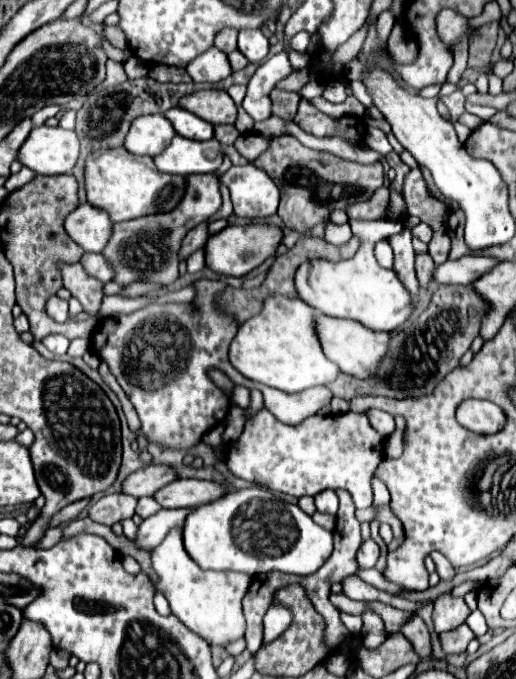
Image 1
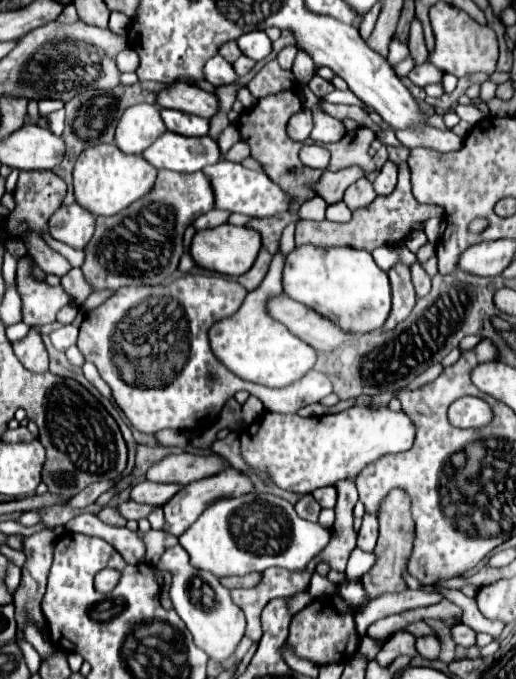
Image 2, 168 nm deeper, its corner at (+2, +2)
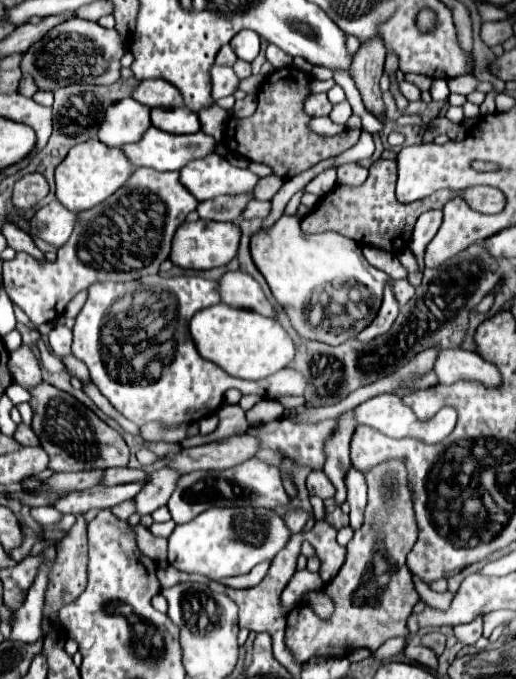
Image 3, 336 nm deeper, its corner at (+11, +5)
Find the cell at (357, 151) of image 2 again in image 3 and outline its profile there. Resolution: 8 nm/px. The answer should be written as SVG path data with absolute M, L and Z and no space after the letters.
M293 65L273 71L257 95L259 97L257 111L245 119L237 119L237 117L229 119L225 131L225 145L229 147L229 151L249 161L269 165L273 169L273 175L281 179L291 179L303 173L305 169L313 167L315 163L327 157L335 157L337 153L343 153L349 147L353 147L359 141L361 135L359 129L353 131L345 129L335 137L319 137L309 131L307 127L309 117L303 111L303 99L309 95L307 89L309 81L311 75L303 73L301 69L297 71L297 67Z

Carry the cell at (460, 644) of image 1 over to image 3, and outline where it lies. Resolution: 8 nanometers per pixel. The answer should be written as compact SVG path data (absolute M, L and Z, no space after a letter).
M477 617L477 619L471 621L471 623L453 627L453 633L455 633L457 641L461 641L461 643L465 643L465 645L473 645L473 643L481 637L481 631L483 631L483 619L481 619L481 617Z

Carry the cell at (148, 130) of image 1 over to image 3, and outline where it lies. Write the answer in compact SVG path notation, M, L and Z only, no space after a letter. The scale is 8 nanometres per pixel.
M121 99L121 103L113 103L113 107L105 111L99 139L109 147L137 143L151 125L149 111L151 109L147 105L141 105L135 99Z

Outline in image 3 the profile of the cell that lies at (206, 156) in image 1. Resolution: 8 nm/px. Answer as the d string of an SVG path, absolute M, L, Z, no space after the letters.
M149 127L145 131L143 139L137 143L125 145L123 153L137 167L153 167L157 171L179 171L181 167L185 167L185 163L189 163L193 159L201 159L201 157L213 153L213 149L215 149L215 139L211 135L205 135L203 131L197 131L193 135L173 135L173 133L161 131L157 127Z

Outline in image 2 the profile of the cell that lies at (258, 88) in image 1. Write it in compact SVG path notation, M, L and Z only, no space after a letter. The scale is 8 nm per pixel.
M286 46L286 48L282 48L282 50L278 52L278 62L286 64L284 66L287 69L291 69L294 58L296 58L296 52L298 52L298 48L296 48L296 46Z

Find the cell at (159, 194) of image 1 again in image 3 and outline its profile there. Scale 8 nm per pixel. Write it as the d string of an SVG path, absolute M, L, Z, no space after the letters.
M91 139L85 143L79 143L69 151L67 159L59 163L55 169L55 183L57 183L57 201L61 201L67 209L79 213L93 209L95 205L103 203L109 195L113 195L117 189L121 189L131 173L135 171L135 165L125 157L121 149L107 147L99 139Z

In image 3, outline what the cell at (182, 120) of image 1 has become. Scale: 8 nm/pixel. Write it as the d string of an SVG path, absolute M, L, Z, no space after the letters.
M187 107L179 109L151 109L151 123L157 129L167 133L195 133L201 129L197 113L189 111Z

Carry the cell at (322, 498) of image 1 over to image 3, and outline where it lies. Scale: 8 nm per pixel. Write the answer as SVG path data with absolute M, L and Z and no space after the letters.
M311 471L309 473L307 491L309 491L309 495L315 495L319 499L331 499L333 497L333 485L323 475L323 471Z

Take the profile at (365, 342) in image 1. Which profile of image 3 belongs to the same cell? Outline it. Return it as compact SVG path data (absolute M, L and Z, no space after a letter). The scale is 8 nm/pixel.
M243 271L225 273L221 277L221 301L239 309L253 309L263 317L277 319L277 311L265 297L259 283Z

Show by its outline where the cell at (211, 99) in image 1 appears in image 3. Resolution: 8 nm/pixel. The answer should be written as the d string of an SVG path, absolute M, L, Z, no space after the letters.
M163 79L141 81L137 91L133 91L133 99L137 99L147 107L163 107L163 109L185 107L181 91Z

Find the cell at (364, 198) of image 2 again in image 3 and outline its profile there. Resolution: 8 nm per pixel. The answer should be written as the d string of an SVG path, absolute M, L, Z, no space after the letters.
M347 163L337 169L337 185L363 185L367 179L367 169L357 163Z

